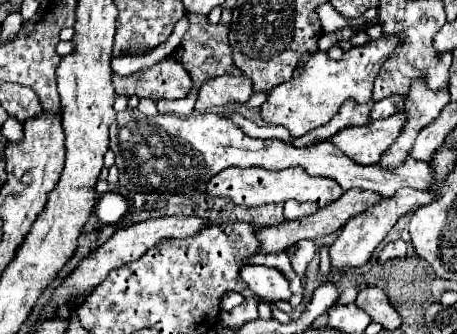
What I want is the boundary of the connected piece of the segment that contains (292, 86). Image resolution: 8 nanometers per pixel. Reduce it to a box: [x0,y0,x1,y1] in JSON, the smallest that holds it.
[261,34,399,138]

